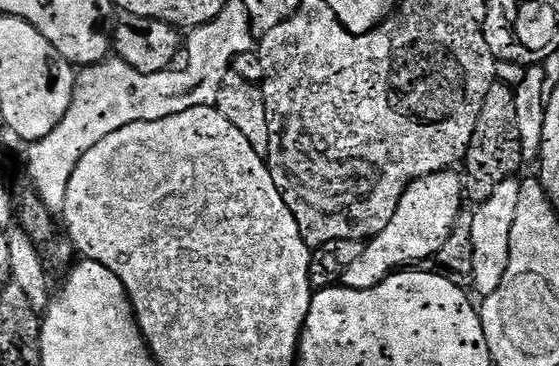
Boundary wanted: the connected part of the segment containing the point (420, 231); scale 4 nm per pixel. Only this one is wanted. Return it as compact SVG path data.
M450 169L419 177L405 190L399 201L399 209L395 209L395 217L391 217L387 229L365 243L363 254L348 267L347 273L343 273L341 283L360 291L371 289L398 269L420 264L417 263L420 259L432 260L437 251L443 249L443 241L447 241L463 210L463 179L455 172Z

